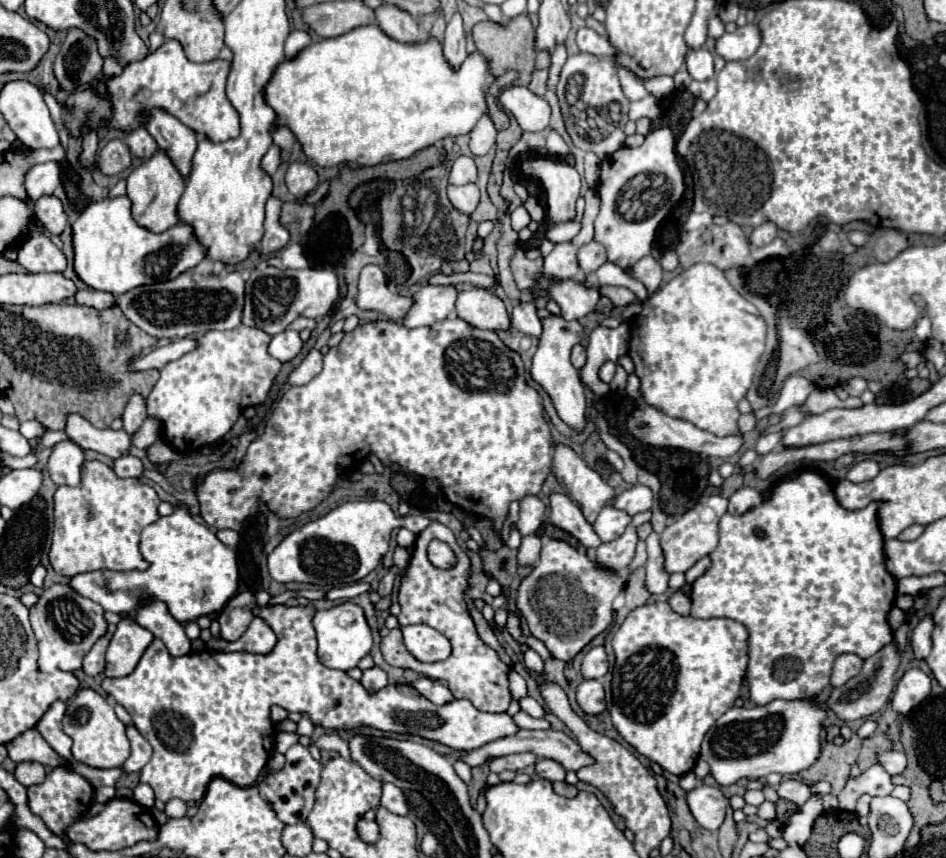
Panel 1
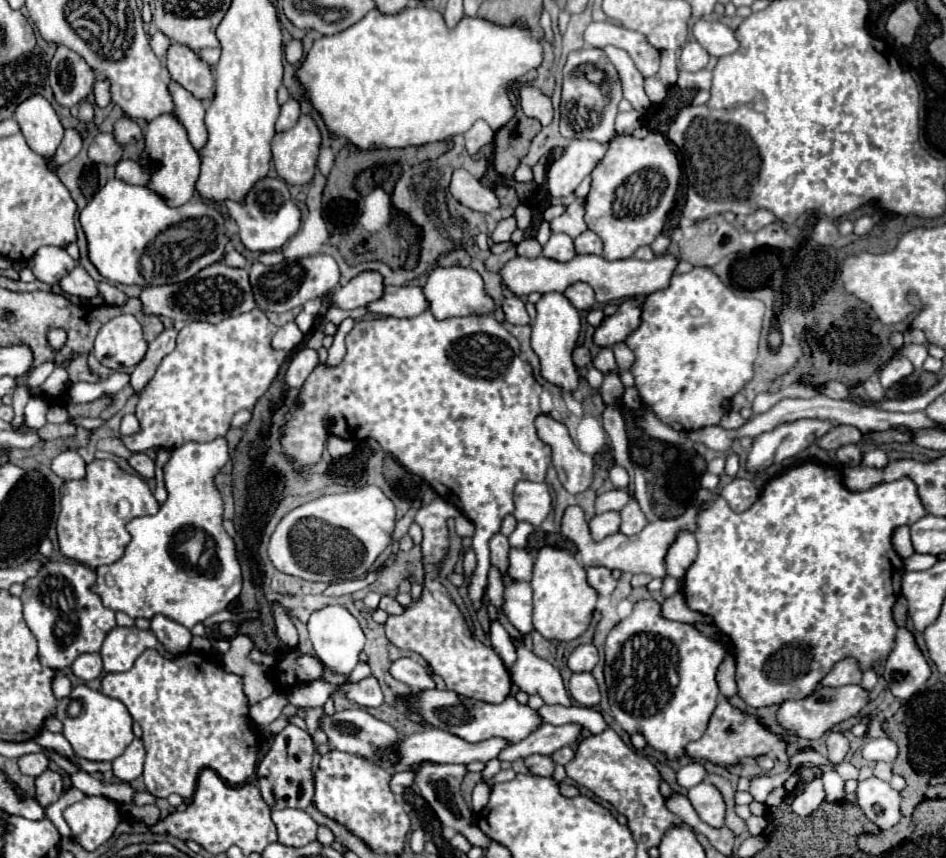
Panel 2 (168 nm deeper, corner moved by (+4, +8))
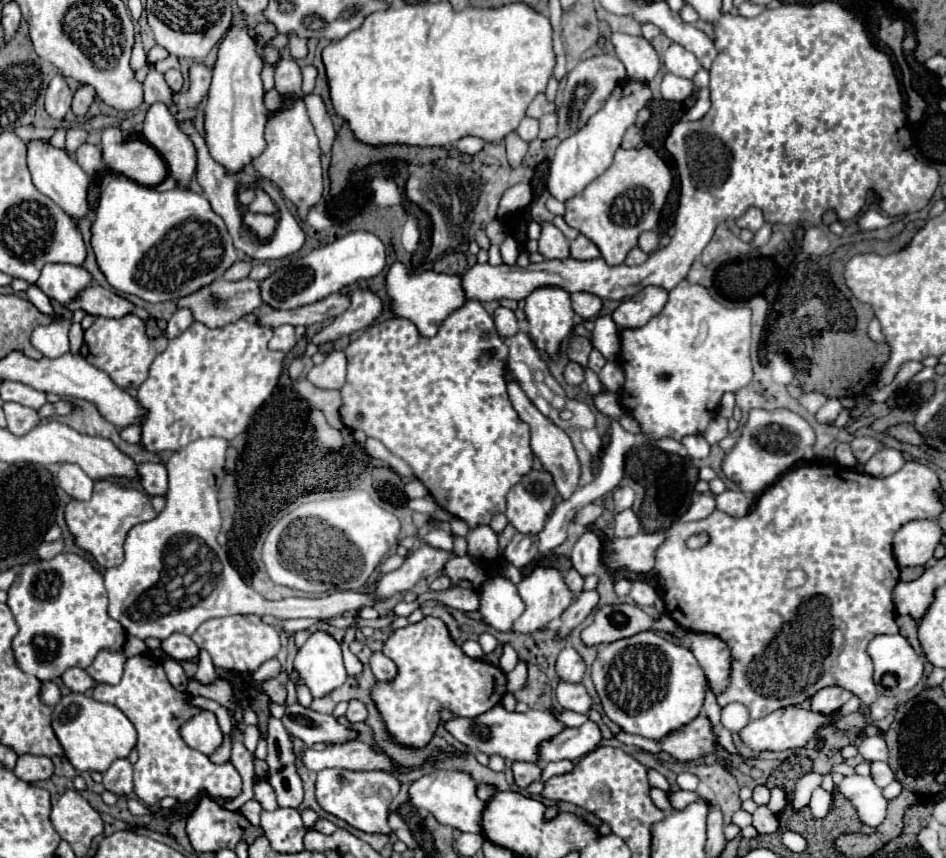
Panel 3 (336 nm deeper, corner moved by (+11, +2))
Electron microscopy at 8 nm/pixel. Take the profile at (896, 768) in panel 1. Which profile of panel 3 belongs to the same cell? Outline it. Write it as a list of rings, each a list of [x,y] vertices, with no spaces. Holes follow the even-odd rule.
[[[870,736],[870,738],[864,738],[858,746],[858,752],[862,754],[862,758],[866,762],[876,762],[876,760],[882,760],[886,762],[888,760],[888,748],[886,748],[886,742],[880,738],[880,736]]]

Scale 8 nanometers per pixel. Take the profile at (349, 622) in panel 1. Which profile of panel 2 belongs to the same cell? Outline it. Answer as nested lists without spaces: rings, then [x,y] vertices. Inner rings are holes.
[[[327,606],[311,614],[307,628],[309,628],[309,638],[313,642],[315,656],[323,662],[323,666],[333,674],[349,676],[351,670],[357,666],[359,662],[357,656],[365,644],[365,634],[361,632],[357,620],[343,606]]]

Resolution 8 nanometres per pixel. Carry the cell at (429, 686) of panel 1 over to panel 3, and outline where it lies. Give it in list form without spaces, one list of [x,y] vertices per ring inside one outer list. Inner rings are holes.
[[[374,652],[374,654],[372,654],[372,658],[370,658],[370,668],[372,668],[372,672],[374,672],[374,676],[376,676],[378,682],[390,682],[390,680],[394,680],[396,674],[398,674],[396,664],[394,664],[388,656],[384,656],[382,652]]]

